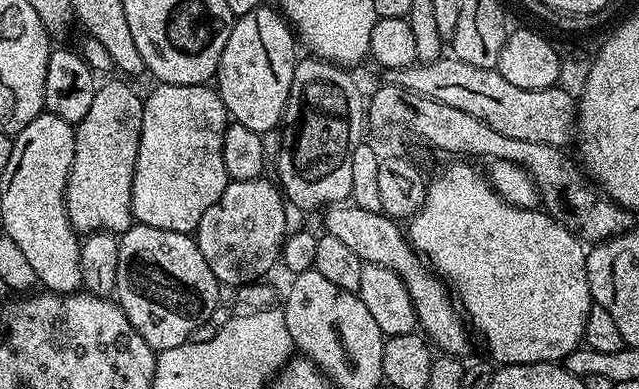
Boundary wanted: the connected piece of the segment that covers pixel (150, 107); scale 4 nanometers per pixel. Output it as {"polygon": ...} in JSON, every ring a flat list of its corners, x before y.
{"polygon":[[156,85,151,95,146,95,143,104,141,140,137,152,137,164,133,172,131,213,140,226,165,228,169,232,191,234,198,231,201,216,225,192,229,181,223,159,223,134,229,125,229,115,218,89,210,85,168,86]]}

